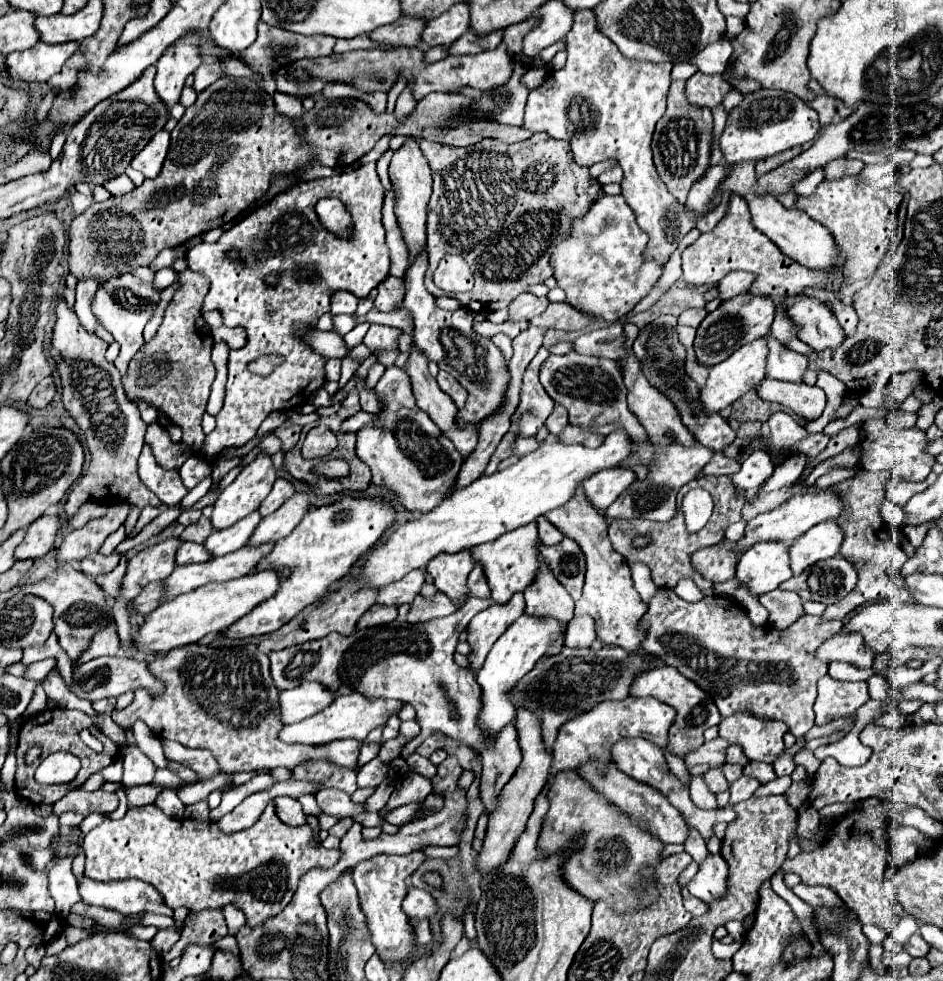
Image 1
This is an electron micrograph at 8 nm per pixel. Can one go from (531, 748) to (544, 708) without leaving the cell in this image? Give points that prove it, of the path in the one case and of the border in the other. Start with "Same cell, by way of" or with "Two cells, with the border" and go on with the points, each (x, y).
Two cells, with the border (517, 710), (523, 707), (524, 709), (531, 710), (536, 717), (539, 717), (540, 731), (543, 736), (545, 750), (547, 750), (549, 756), (553, 756)

